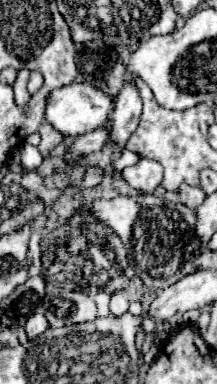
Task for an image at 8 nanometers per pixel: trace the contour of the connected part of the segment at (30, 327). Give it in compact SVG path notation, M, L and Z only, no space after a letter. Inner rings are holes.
M32 314L28 320L26 320L26 334L30 340L34 340L36 336L40 336L42 332L46 332L50 328L48 320L44 318L44 314Z

